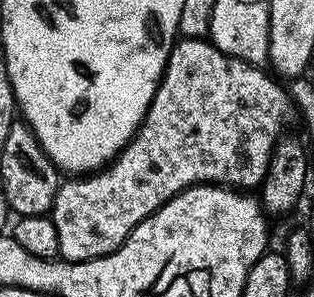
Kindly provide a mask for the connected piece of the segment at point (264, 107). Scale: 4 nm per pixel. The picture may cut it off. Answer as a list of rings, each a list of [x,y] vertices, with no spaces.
[[[206,38],[175,41],[152,104],[134,139],[110,165],[93,174],[67,177],[59,185],[52,211],[56,237],[60,239],[59,255],[67,262],[87,262],[111,254],[125,244],[126,237],[146,221],[149,214],[154,214],[169,198],[176,197],[188,186],[261,187],[272,148],[283,137],[282,125],[290,114],[290,98],[281,86],[283,83],[277,77],[269,78],[266,72],[261,66],[228,56]]]

